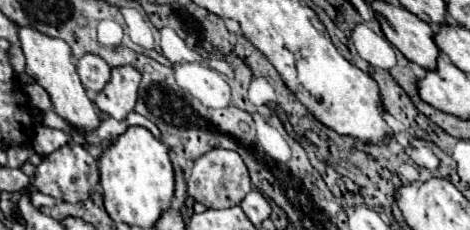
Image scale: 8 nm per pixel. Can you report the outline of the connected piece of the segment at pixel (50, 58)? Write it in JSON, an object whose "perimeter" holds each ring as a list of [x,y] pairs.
{"perimeter":[[[19,28],[19,40],[21,40],[21,48],[27,60],[27,74],[45,88],[45,92],[51,98],[51,104],[55,108],[55,112],[67,120],[77,132],[87,134],[91,130],[95,130],[99,126],[99,114],[95,110],[95,104],[87,98],[85,88],[81,86],[81,80],[77,76],[75,70],[75,58],[71,54],[71,48],[67,46],[67,42],[59,40],[59,38],[49,38],[33,28]]]}

